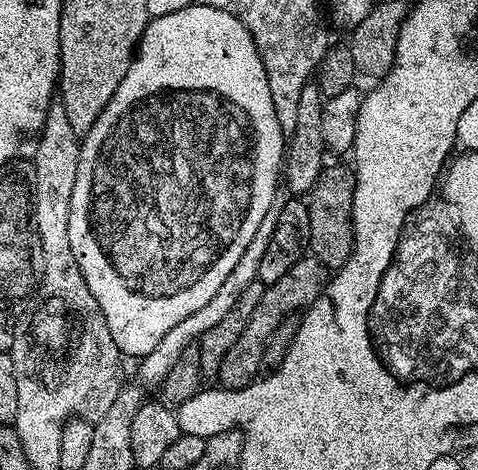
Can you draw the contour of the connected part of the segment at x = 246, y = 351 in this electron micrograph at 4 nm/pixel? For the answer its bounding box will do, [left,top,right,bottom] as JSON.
[217,257,329,391]

